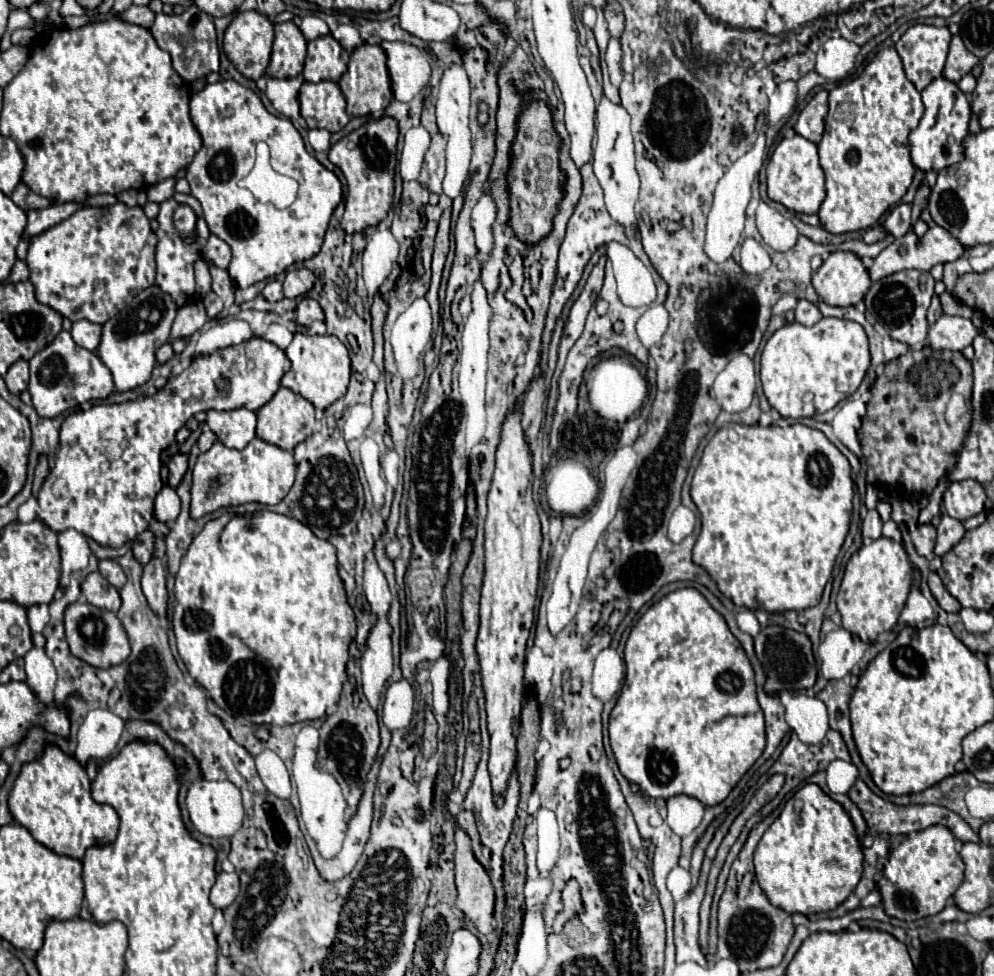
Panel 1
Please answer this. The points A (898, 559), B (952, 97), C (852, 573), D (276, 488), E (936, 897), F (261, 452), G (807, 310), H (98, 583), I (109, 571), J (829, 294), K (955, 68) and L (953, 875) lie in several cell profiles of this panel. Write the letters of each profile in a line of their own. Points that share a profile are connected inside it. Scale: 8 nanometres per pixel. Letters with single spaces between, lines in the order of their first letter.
A C
B
D F
E L
G
H
I
J
K

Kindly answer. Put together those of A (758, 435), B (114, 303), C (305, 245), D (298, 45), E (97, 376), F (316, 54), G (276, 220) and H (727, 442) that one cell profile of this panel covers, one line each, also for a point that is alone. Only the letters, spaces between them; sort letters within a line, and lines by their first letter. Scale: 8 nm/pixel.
A H
B
C G
D
E
F

